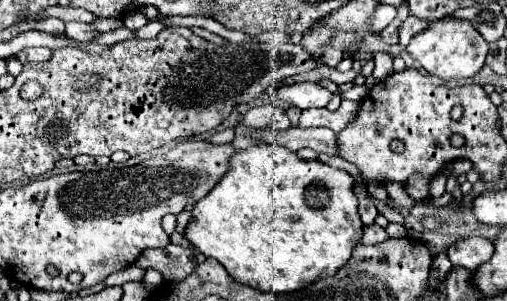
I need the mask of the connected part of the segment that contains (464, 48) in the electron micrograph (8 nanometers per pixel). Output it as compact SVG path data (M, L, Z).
M444 17L444 19L436 21L436 23L430 23L430 27L426 31L414 35L412 41L408 43L406 51L428 73L438 75L444 81L452 81L452 79L472 77L474 73L478 73L482 69L486 53L488 53L488 43L478 33L478 29L474 29L474 25L470 21L454 19L454 17Z

